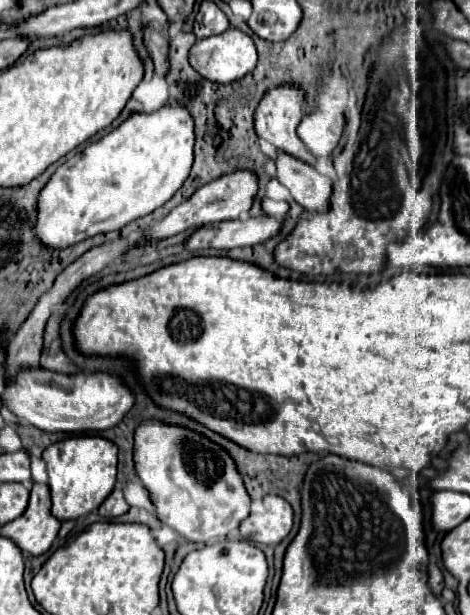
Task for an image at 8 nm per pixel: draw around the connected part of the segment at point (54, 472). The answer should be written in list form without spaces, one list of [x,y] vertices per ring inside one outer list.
[[[71,436],[45,448],[43,460],[47,462],[49,490],[53,500],[53,516],[61,522],[79,518],[111,494],[117,476],[117,446],[103,436]]]

